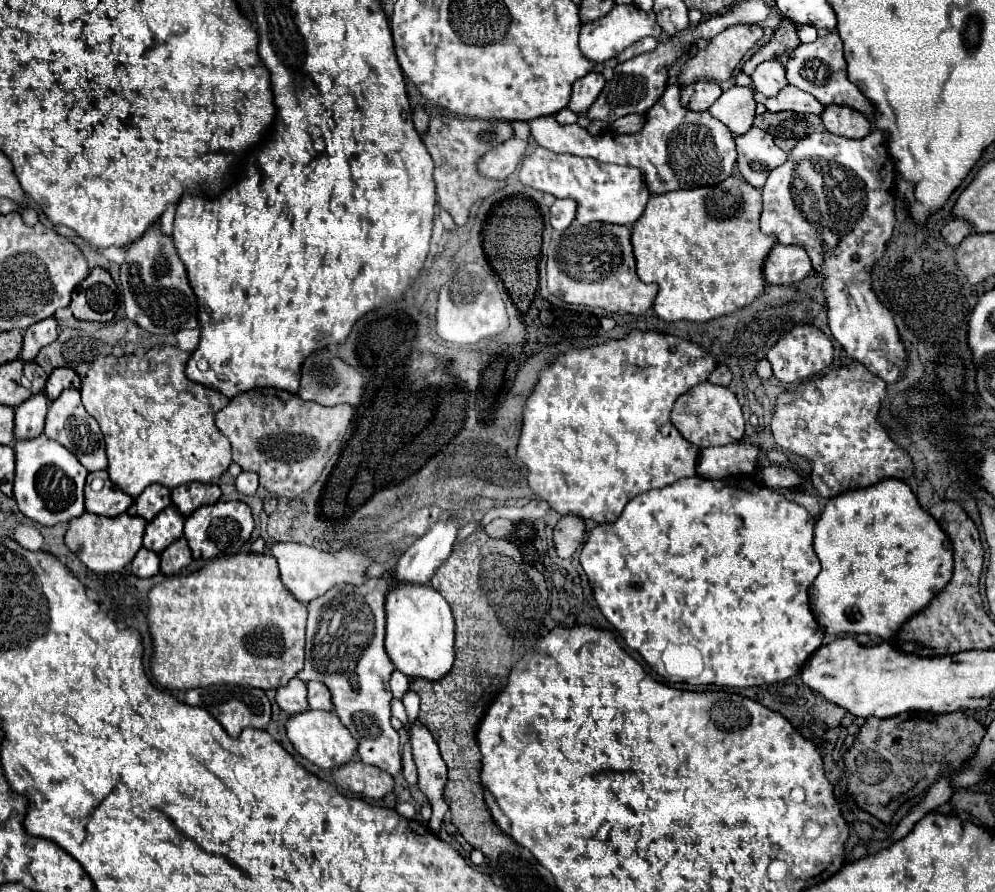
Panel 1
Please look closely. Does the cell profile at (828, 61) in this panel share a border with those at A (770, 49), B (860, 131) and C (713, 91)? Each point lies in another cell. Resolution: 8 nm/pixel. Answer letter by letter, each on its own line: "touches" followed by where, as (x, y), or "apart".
A: touches (795, 47)
B: touches (852, 109)
C: apart

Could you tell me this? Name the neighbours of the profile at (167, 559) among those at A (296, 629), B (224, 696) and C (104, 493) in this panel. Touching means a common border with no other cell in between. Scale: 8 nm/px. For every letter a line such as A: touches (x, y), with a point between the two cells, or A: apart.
A: touches (175, 574)
B: apart
C: apart

